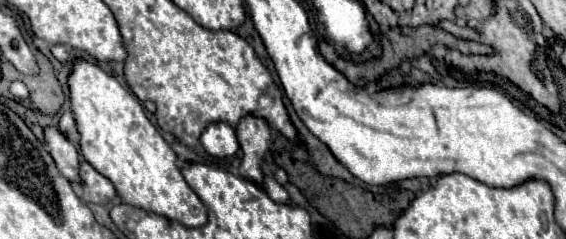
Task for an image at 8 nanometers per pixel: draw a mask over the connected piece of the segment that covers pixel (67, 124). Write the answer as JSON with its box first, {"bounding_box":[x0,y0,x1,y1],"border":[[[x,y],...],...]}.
{"bounding_box":[58,111,78,143],"border":[[[64,111],[60,115],[60,121],[58,121],[58,129],[72,141],[72,143],[78,143],[78,131],[76,131],[76,125],[74,125],[74,117],[70,111]]]}

